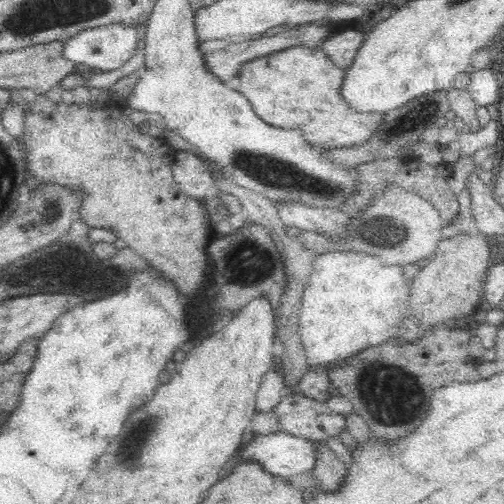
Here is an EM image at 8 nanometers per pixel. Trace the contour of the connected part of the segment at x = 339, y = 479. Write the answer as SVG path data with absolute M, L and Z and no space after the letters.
M311 441L317 455L313 468L315 486L322 491L334 492L339 489L346 476L346 465L326 445L325 441Z

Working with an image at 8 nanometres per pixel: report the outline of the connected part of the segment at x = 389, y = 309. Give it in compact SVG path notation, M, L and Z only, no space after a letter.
M336 250L320 254L302 292L299 335L310 370L327 372L361 350L399 337L411 285L400 266L384 266L370 254Z

